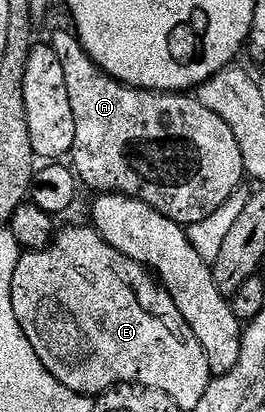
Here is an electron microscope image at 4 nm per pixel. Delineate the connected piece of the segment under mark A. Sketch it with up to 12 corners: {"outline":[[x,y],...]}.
{"outline":[[71,30],[70,163],[96,193],[206,221],[246,179],[188,93],[119,83]]}

